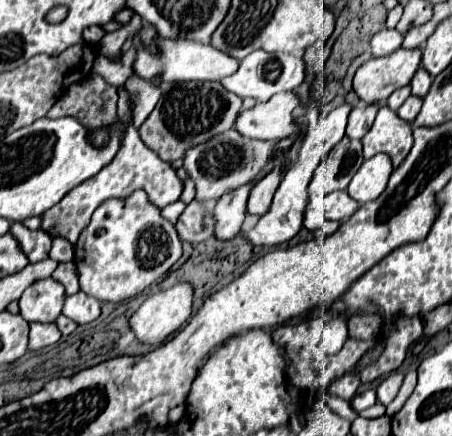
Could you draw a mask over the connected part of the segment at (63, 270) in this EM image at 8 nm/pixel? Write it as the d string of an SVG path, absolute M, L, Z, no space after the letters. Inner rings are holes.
M59 263L59 267L53 271L51 277L65 287L65 295L75 295L79 291L79 277L75 263Z

